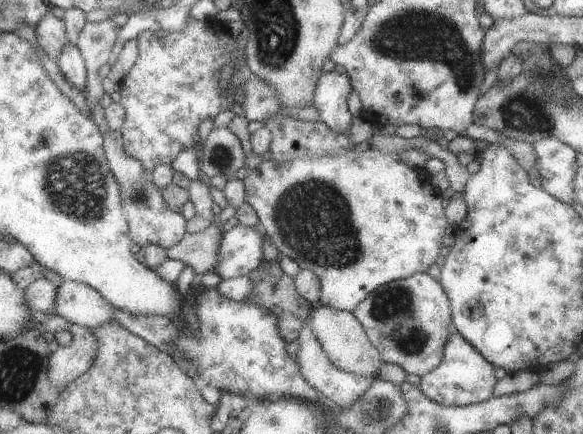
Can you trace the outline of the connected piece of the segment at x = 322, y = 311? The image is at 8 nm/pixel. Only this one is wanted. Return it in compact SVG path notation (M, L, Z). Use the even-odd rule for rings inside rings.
M316 304L306 321L322 345L323 351L329 361L339 369L360 376L373 376L378 374L383 363L378 349L369 341L365 330L353 312L336 310L327 306Z

